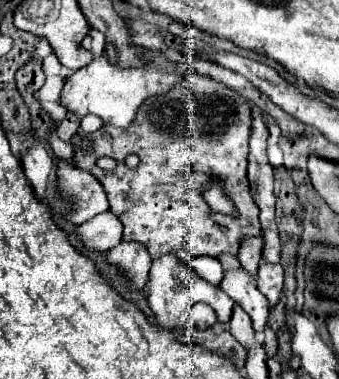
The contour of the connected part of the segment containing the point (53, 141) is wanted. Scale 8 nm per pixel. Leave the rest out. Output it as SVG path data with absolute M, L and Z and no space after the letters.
M57 135L49 137L49 145L53 149L53 153L61 159L67 159L67 161L73 161L73 147L69 143L63 143Z

